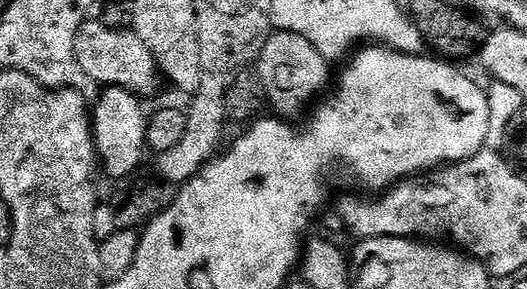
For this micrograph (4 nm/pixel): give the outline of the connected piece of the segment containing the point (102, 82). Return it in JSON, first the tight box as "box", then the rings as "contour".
{"box":[74,20,158,96],"contour":[[[85,20],[80,25],[74,44],[74,52],[82,72],[86,72],[86,76],[90,76],[93,82],[104,88],[121,86],[139,96],[154,93],[158,67],[148,45],[131,28],[115,30],[104,22],[92,21]]]}

